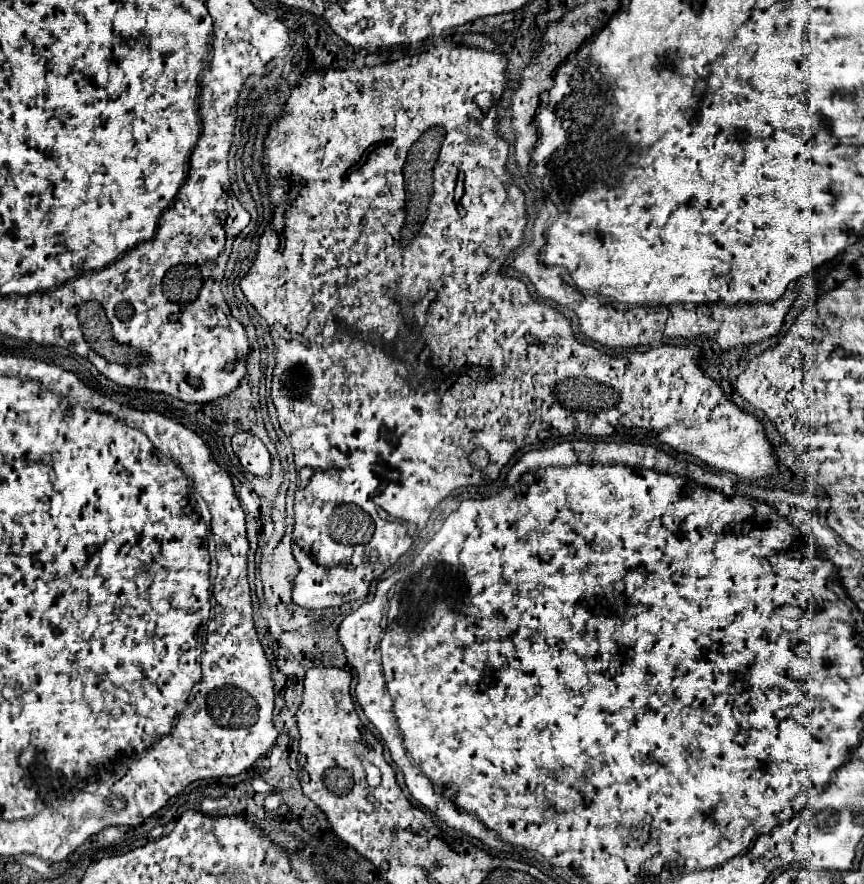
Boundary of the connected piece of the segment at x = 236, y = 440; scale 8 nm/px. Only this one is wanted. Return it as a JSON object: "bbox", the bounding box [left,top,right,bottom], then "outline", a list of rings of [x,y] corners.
{"bbox":[231,433,271,479],"outline":[[[237,433],[231,439],[233,451],[239,457],[241,465],[259,479],[267,479],[271,475],[271,455],[267,447],[259,441],[259,437],[251,433]]]}

